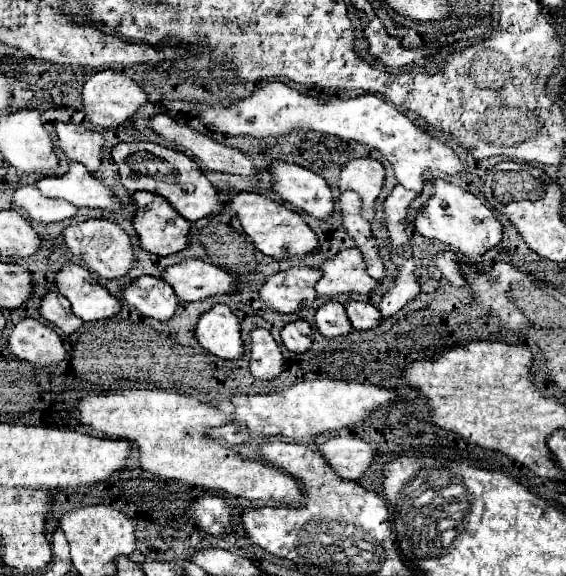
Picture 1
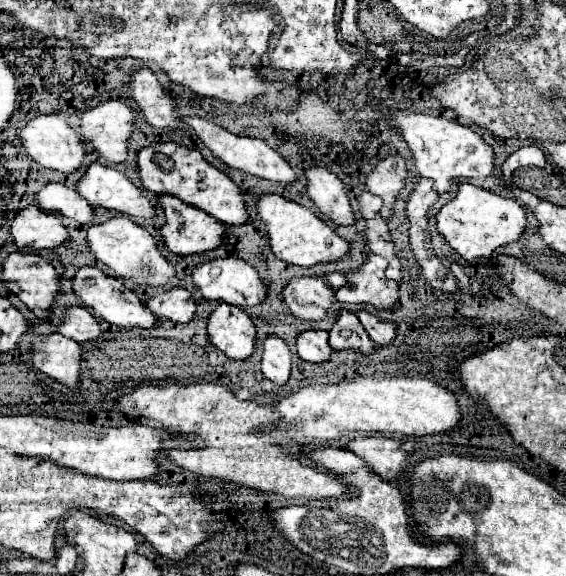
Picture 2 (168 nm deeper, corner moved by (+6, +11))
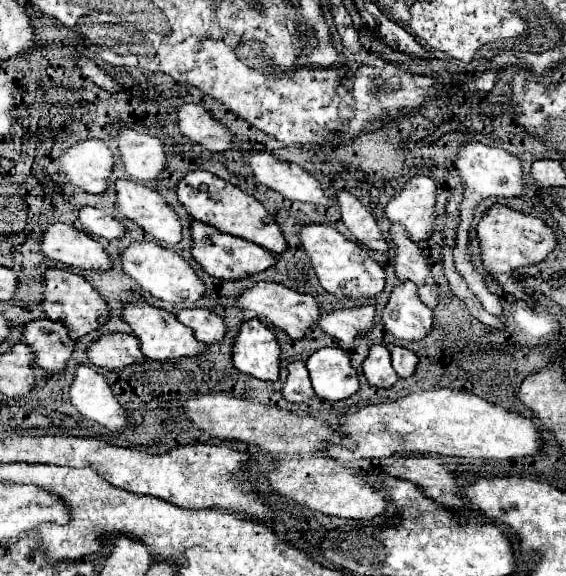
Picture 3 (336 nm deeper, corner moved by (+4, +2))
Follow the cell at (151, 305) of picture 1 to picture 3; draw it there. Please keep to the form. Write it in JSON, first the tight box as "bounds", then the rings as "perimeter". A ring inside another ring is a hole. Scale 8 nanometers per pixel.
{"bounds":[176,309,228,345],"perimeter":[[[182,309],[176,317],[180,323],[194,329],[196,339],[206,345],[220,343],[228,331],[224,319],[210,309]]]}

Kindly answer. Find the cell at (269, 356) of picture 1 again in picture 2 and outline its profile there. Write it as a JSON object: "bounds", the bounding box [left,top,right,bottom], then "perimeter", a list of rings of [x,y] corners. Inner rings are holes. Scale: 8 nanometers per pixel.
{"bounds":[260,336,290,386],"perimeter":[[[266,336],[262,342],[262,360],[260,360],[262,374],[282,386],[290,376],[290,350],[278,336]]]}

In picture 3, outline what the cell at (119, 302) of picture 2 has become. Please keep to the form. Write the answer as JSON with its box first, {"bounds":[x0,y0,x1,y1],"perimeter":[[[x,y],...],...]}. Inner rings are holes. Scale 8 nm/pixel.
{"bounds":[124,303,208,363],"perimeter":[[[126,303],[124,319],[132,327],[134,335],[140,339],[144,355],[148,355],[152,361],[174,363],[174,361],[178,361],[182,357],[198,357],[198,355],[204,355],[208,351],[204,343],[196,341],[192,329],[182,325],[172,311],[156,309],[152,305],[132,305],[132,303]]]}

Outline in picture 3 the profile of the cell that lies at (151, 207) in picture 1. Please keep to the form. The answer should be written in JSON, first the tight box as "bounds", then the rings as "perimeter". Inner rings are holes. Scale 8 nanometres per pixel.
{"bounds":[192,221,276,281],"perimeter":[[[192,221],[192,239],[194,239],[194,247],[192,247],[192,257],[202,265],[202,269],[208,275],[214,275],[218,279],[226,279],[226,281],[236,281],[236,279],[246,279],[250,275],[256,275],[260,271],[266,271],[270,267],[276,265],[276,259],[272,253],[268,253],[264,247],[228,235],[228,233],[220,233],[216,227],[208,225],[208,223],[200,223],[200,221]]]}

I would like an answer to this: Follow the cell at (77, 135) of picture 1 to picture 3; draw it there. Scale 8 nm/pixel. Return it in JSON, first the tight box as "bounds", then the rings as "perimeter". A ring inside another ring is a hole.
{"bounds":[116,127,168,181],"perimeter":[[[122,127],[116,141],[126,171],[136,181],[154,181],[164,175],[168,161],[166,147],[160,139]]]}

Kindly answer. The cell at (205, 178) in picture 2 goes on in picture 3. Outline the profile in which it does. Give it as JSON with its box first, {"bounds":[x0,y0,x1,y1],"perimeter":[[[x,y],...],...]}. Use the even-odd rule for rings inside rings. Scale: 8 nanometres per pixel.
{"bounds":[178,171,288,253],"perimeter":[[[194,171],[188,173],[180,183],[178,183],[178,199],[182,201],[182,205],[186,207],[186,211],[202,221],[202,223],[210,223],[216,229],[220,229],[222,233],[230,233],[242,239],[248,239],[264,249],[268,249],[270,253],[284,253],[288,249],[288,243],[278,227],[278,223],[274,221],[274,217],[264,209],[264,205],[260,201],[256,201],[252,195],[244,193],[242,189],[238,189],[236,185],[206,173],[206,171]]]}

